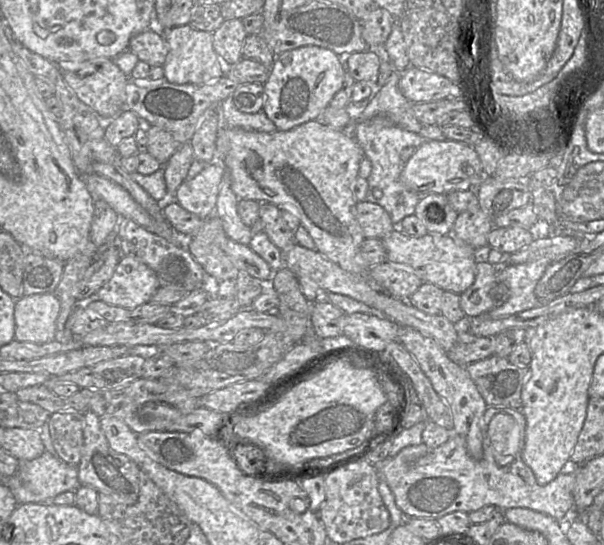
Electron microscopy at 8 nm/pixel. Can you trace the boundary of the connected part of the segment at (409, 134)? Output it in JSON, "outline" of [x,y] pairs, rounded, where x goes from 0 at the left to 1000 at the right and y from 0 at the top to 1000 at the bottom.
{"outline":[[[613,83],[609,94],[621,97],[631,110],[624,154],[627,167],[619,180],[636,182],[644,204],[631,213],[601,222],[586,222],[568,237],[583,248],[598,268],[603,286],[613,294],[614,314],[609,332],[606,369],[632,378],[646,394],[649,409],[661,413],[674,396],[685,394],[695,358],[675,347],[664,332],[667,299],[664,279],[675,270],[692,272],[715,255],[694,248],[699,228],[682,202],[684,187],[677,185],[662,167],[662,130],[649,117],[636,83]]]}

